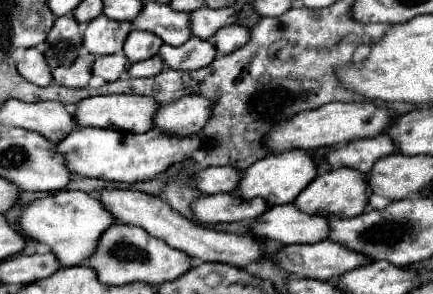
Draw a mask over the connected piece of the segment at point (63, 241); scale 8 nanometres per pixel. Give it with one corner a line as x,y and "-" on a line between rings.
58,191
52,197
30,203
22,211
18,223
28,237
50,245
64,267
74,267
82,265
86,257
94,253
94,245
98,243
98,237
102,237
102,229
110,229
110,225
116,221
96,197
82,191

